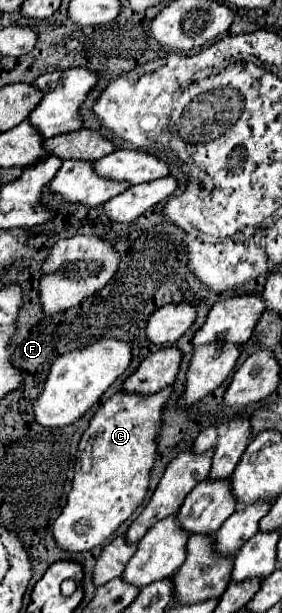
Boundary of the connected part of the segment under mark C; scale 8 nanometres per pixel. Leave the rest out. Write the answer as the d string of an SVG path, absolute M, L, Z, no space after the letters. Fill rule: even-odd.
M171 387L149 397L117 393L93 415L89 429L79 441L79 449L91 443L91 471L79 471L73 477L67 505L53 523L53 539L61 551L73 555L101 545L141 505L155 461L161 407L169 399L169 393ZM95 481L99 481L99 487Z

